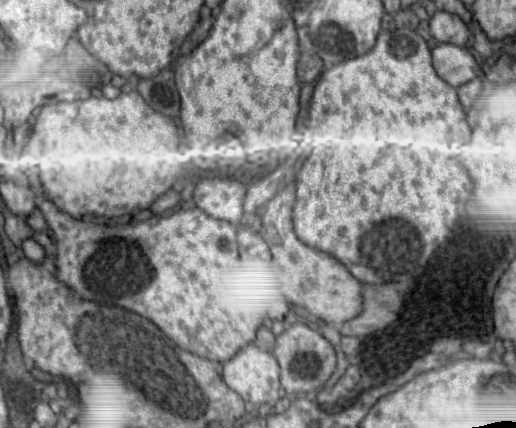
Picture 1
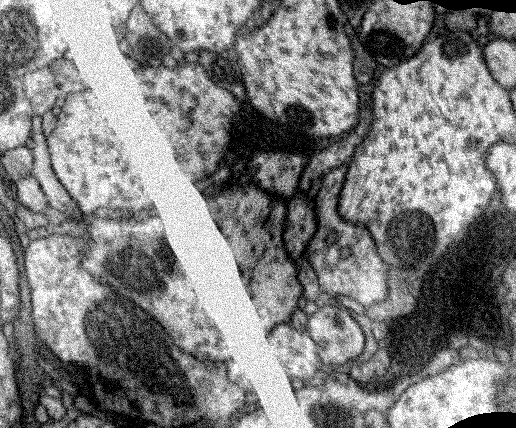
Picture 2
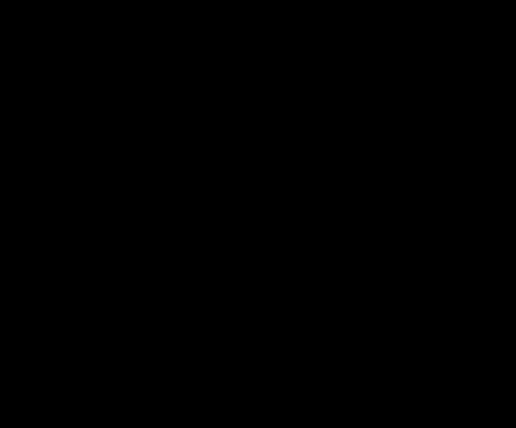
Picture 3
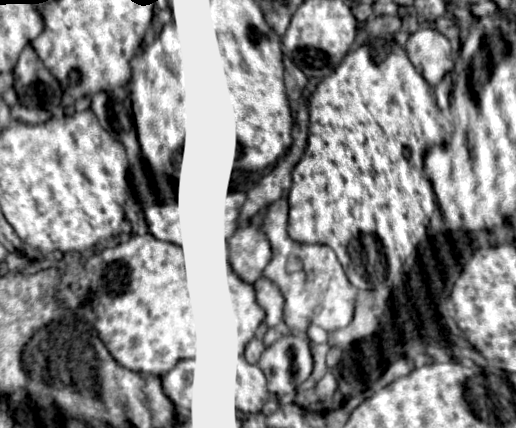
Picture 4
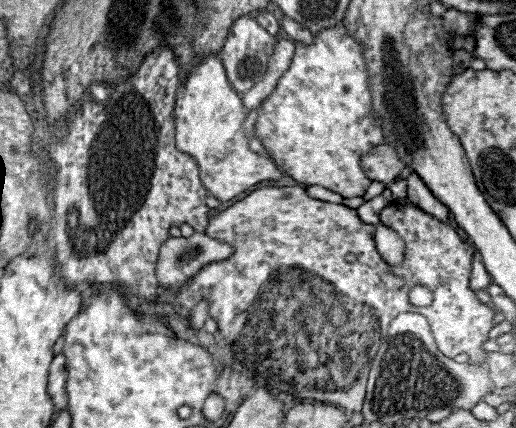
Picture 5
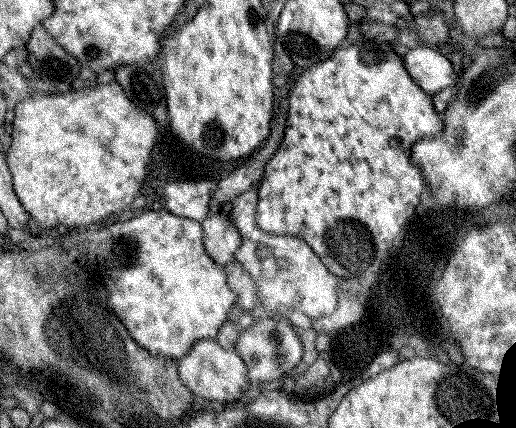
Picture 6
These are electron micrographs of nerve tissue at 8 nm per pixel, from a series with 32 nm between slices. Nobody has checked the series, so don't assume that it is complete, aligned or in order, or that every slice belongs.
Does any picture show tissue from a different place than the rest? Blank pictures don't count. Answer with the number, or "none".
5

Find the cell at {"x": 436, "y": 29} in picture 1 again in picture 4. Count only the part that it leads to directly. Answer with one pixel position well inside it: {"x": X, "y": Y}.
{"x": 428, "y": 2}

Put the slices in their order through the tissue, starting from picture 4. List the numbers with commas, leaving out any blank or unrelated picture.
4, 6, 2, 1

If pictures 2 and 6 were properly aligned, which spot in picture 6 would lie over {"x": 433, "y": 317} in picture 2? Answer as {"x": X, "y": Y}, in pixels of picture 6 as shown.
{"x": 377, "y": 322}

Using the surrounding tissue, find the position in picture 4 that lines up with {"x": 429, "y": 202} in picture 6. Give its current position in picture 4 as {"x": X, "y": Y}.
{"x": 438, "y": 224}

